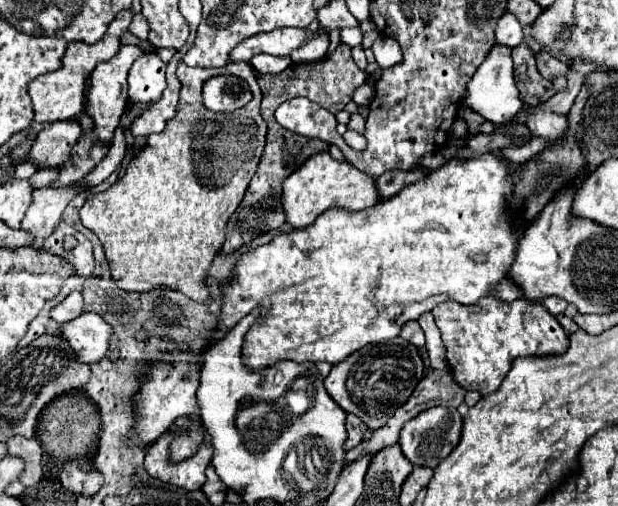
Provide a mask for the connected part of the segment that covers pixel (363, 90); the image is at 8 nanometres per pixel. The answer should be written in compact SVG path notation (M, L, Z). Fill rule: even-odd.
M363 84L363 86L355 88L355 92L353 92L353 102L355 102L355 104L359 104L359 106L363 106L363 104L369 104L373 96L375 96L375 90L373 90L373 86L369 86L369 84Z

